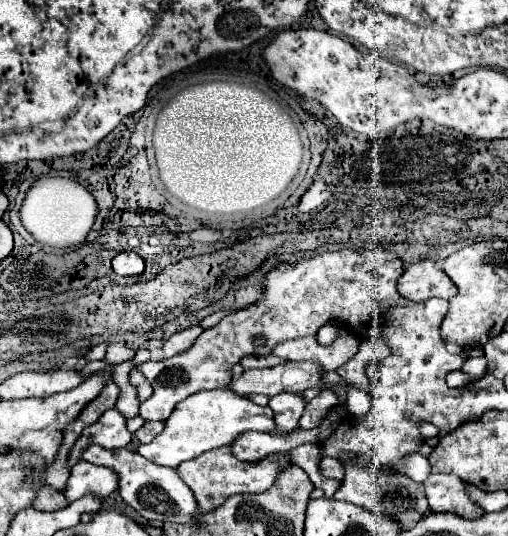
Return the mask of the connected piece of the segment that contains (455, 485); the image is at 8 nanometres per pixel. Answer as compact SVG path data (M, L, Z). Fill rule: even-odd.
M431 474L423 486L433 512L455 512L469 520L479 518L484 513L465 494L465 482L453 474Z

